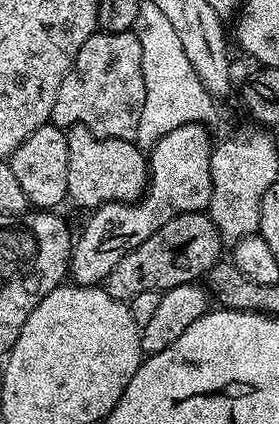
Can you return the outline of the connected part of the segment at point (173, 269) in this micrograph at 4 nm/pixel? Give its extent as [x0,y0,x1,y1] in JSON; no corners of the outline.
[106,211,222,300]

